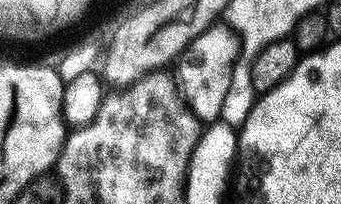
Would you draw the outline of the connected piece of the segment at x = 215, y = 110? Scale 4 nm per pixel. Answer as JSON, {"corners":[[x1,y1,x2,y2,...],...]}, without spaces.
{"corners":[[218,21,208,27,199,37,195,37,187,45,187,49,176,60,175,78,185,104,197,114,202,124,216,123,223,113,223,100,230,88,232,71,241,58,242,40,237,40,238,32,234,28]]}

